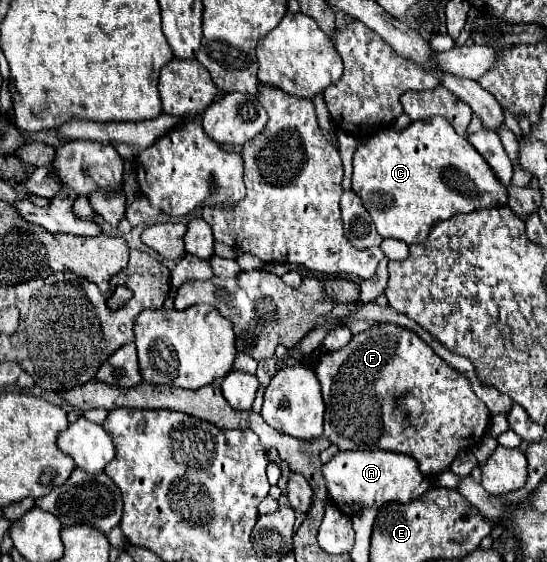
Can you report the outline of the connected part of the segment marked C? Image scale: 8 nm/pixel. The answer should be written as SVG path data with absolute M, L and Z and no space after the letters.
M432 117L424 121L412 121L406 129L382 129L370 139L362 141L354 153L354 175L352 189L360 195L364 207L368 209L378 233L384 239L398 239L406 245L422 245L434 223L452 219L460 213L470 213L474 209L486 209L508 203L508 189L498 183L498 177L482 155L460 137L446 119Z

